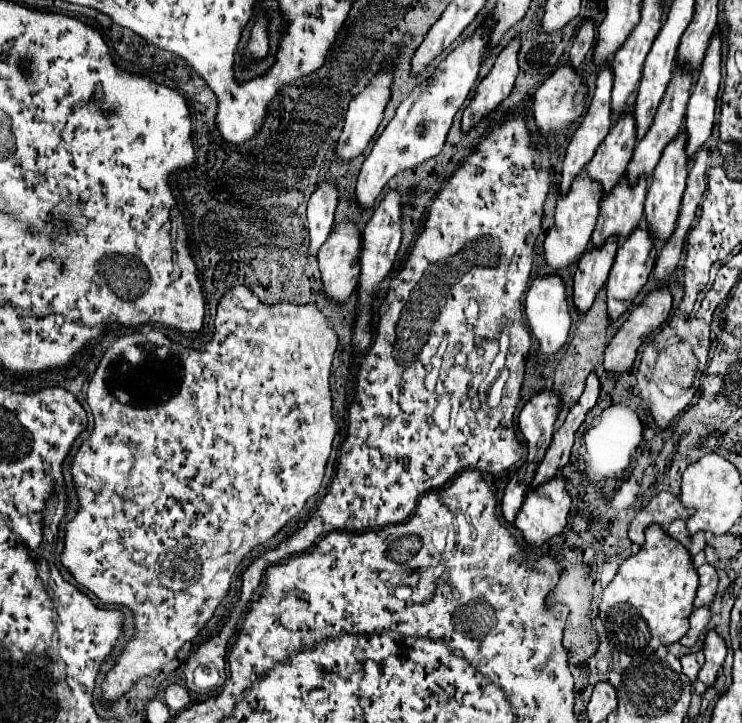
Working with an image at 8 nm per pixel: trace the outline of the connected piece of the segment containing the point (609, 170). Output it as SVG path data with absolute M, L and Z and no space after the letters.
M628 107L628 113L622 113L606 139L596 149L592 161L586 165L590 177L602 183L604 191L610 191L626 173L626 167L632 159L632 151L636 145L636 125L634 113Z

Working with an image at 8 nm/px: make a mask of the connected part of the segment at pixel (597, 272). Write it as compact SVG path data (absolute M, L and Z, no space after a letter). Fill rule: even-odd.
M608 241L604 249L588 249L578 261L574 275L574 303L580 311L588 311L596 293L608 279L610 267L614 263L618 241Z

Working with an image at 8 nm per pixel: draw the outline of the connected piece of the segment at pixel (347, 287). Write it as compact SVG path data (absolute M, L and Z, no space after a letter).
M352 221L336 223L328 241L320 247L320 253L316 255L318 265L320 265L320 273L322 273L324 293L336 303L346 301L352 295L352 291L358 283L358 275L360 275L360 237L362 237L362 233Z

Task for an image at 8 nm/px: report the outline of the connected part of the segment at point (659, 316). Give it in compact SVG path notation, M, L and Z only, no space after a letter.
M666 287L648 291L646 297L644 297L644 301L642 301L636 309L630 311L628 319L624 321L624 325L616 331L616 335L614 335L612 341L608 343L606 353L604 353L604 367L606 367L608 371L612 371L616 377L618 377L620 373L628 371L628 369L632 367L632 363L634 363L634 357L636 357L638 347L644 343L644 339L646 339L650 333L654 333L654 331L666 321L670 309L672 309L672 293L670 293Z

